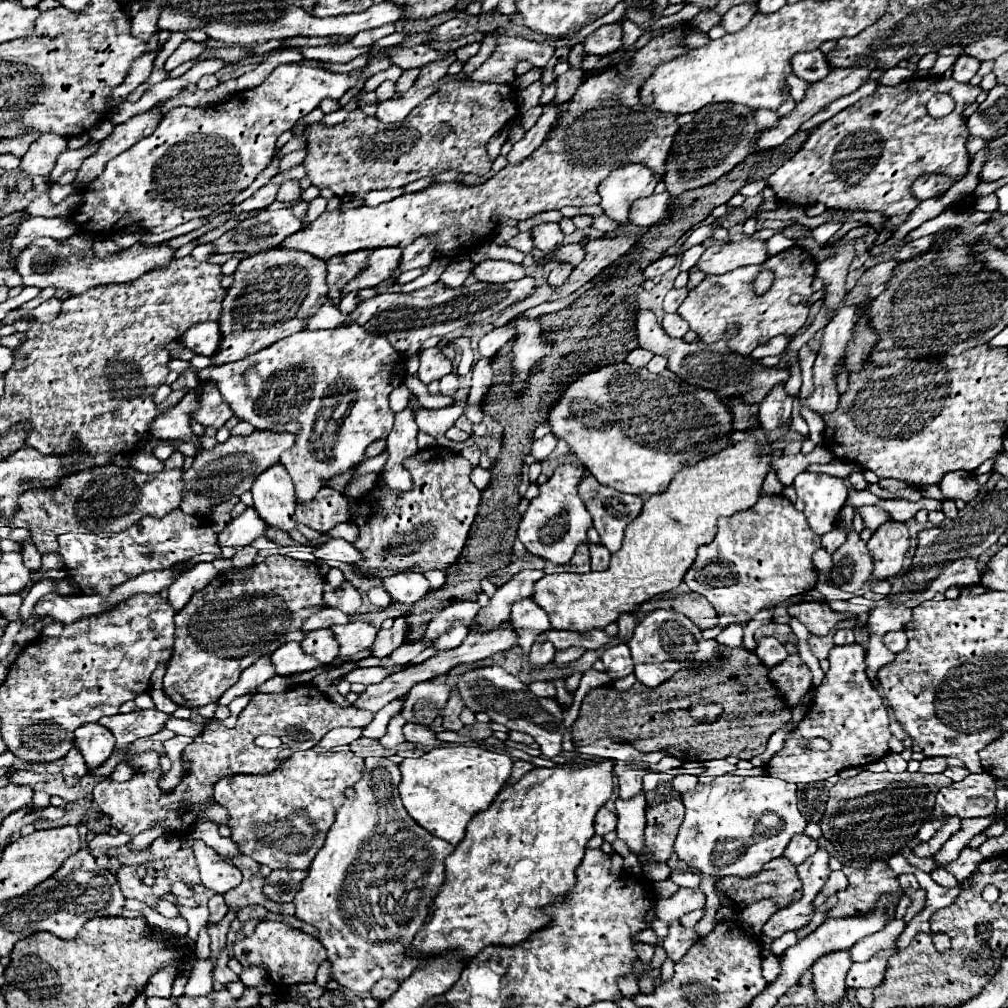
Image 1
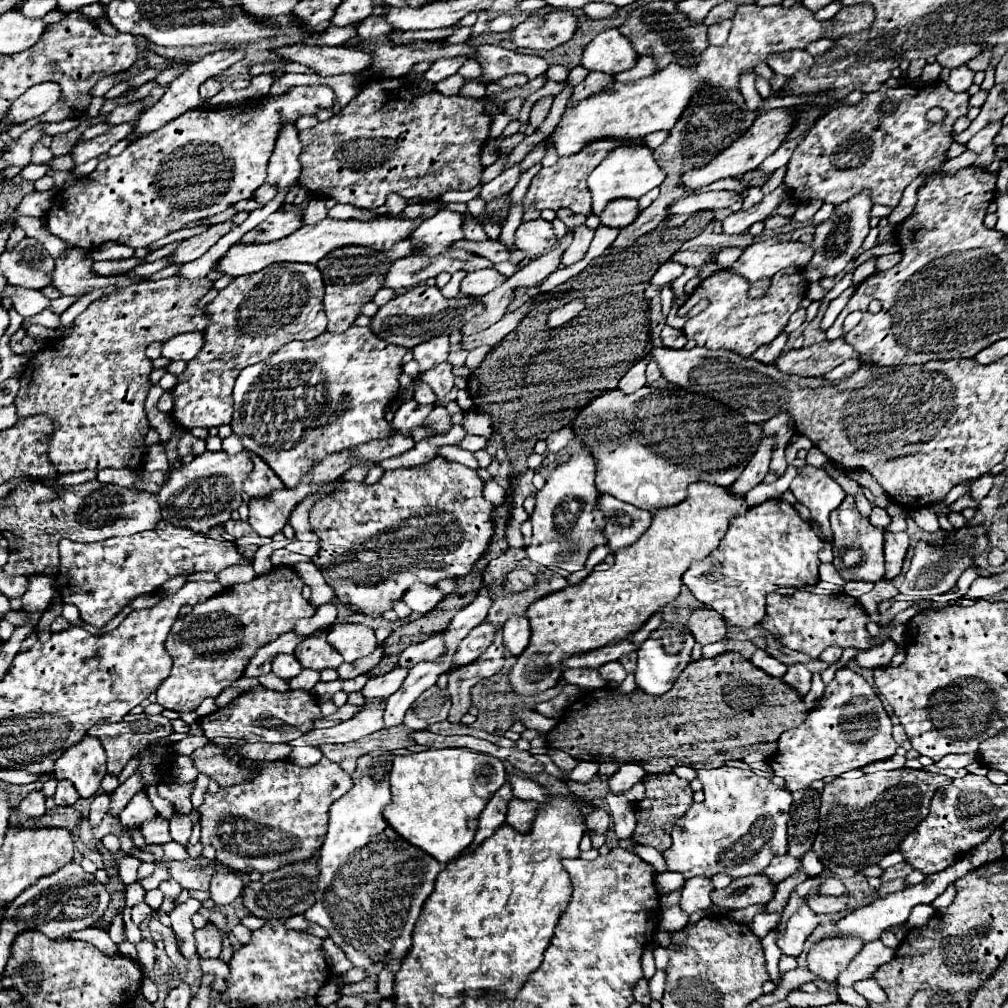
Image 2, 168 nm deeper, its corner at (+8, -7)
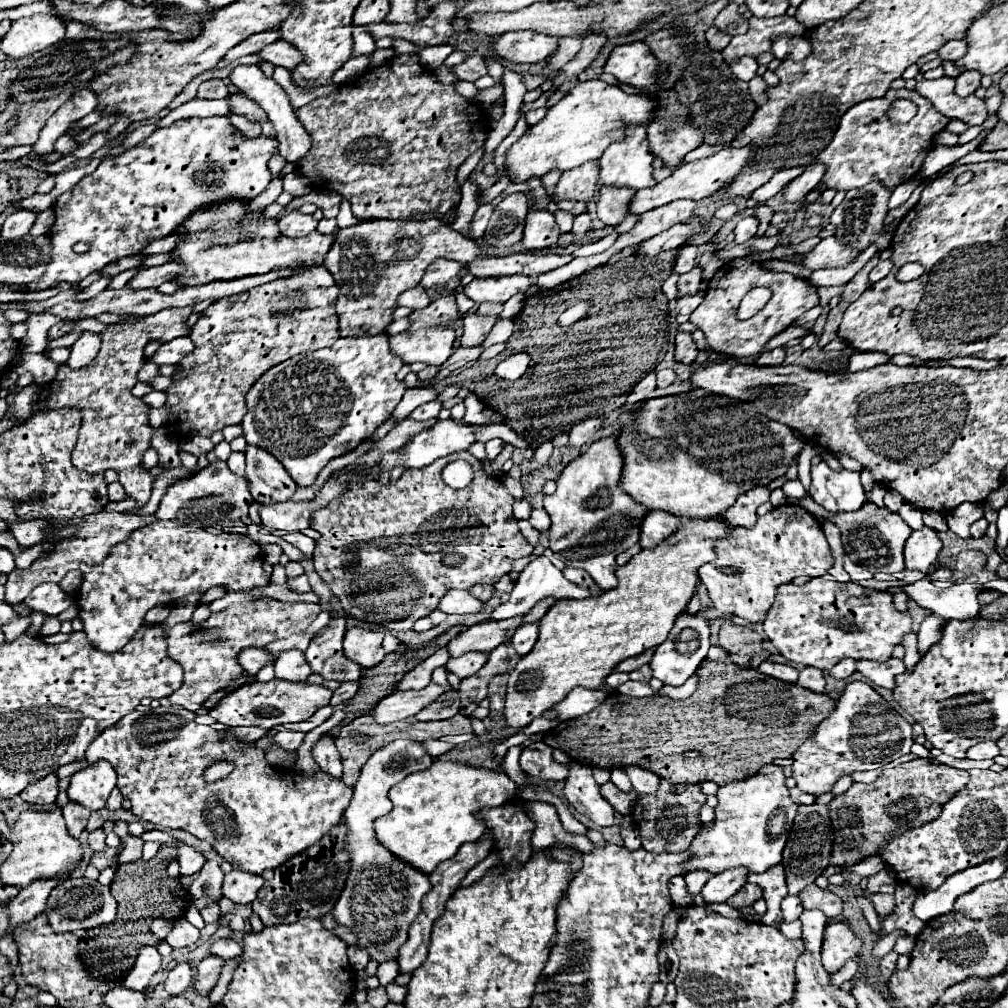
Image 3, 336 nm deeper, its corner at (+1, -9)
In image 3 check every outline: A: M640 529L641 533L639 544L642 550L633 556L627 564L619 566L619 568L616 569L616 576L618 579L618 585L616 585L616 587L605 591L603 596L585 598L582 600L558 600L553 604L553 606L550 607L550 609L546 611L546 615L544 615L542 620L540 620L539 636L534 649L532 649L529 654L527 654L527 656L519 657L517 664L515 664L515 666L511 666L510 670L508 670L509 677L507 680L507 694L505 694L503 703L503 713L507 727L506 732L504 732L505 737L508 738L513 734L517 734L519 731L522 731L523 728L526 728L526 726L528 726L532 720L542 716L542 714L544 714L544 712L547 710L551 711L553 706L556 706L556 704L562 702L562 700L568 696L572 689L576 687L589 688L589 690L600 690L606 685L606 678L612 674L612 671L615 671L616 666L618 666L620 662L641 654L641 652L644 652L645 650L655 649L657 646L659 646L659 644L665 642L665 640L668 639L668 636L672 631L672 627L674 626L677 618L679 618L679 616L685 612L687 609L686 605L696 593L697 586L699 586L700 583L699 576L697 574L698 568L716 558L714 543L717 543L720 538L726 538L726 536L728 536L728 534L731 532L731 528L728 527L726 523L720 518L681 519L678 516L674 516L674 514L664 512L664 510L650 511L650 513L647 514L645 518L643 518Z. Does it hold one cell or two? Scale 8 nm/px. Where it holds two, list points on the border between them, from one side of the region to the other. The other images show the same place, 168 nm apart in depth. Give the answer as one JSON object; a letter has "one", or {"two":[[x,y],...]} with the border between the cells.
{"A":{"two":[[681,519],[678,529],[673,534],[650,549],[642,549]]}}

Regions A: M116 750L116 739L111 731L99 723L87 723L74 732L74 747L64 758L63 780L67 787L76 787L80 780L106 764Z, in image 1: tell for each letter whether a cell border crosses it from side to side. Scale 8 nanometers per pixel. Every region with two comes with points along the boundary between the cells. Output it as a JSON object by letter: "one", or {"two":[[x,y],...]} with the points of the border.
{"A":{"two":[[74,745],[82,758],[88,771]]}}

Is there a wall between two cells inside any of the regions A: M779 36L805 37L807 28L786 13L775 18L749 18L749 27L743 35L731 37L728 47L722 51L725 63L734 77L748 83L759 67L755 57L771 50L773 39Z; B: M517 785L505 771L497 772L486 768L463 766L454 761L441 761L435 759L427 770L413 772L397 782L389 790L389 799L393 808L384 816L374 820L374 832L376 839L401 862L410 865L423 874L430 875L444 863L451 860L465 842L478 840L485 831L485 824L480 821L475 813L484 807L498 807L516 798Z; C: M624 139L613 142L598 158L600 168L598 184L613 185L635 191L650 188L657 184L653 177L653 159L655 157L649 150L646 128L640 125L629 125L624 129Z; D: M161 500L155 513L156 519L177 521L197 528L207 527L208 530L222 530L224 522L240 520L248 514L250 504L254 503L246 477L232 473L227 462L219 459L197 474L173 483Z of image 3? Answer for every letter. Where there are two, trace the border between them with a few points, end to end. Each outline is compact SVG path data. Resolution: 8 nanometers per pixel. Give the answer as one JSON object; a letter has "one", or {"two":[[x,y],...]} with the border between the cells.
{"A":{"two":[[754,57],[742,56],[735,60],[725,61]]},"B":"one","C":"one","D":"one"}

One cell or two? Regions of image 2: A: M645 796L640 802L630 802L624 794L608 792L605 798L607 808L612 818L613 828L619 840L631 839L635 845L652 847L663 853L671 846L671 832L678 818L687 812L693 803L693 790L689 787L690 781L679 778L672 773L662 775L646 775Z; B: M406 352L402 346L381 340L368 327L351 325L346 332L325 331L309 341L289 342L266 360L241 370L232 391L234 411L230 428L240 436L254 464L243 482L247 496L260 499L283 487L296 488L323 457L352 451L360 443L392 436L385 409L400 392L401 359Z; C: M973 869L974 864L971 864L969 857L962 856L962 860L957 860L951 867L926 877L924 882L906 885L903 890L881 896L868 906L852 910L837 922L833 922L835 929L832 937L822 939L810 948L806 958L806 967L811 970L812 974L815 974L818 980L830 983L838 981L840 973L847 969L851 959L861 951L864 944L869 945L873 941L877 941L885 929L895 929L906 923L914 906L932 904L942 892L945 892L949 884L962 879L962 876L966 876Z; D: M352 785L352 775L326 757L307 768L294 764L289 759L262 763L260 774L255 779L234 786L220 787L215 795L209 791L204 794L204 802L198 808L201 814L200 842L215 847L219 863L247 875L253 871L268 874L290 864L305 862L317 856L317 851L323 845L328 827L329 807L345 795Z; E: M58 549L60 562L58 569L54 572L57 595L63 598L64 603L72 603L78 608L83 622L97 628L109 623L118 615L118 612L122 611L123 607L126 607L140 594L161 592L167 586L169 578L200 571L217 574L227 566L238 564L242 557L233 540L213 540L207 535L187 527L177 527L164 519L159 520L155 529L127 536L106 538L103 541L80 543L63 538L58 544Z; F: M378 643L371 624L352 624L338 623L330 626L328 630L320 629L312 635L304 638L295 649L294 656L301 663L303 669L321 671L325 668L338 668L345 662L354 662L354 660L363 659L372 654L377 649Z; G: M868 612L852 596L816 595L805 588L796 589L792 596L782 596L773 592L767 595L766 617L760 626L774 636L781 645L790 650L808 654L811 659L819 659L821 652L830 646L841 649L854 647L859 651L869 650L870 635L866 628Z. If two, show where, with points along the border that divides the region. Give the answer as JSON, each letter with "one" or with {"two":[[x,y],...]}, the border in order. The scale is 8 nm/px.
{"A":{"two":[[634,804],[632,810],[635,814],[635,826],[631,833],[631,838]]},"B":{"two":[[251,454],[258,455],[285,486]]},"C":{"two":[[833,936],[843,938],[855,937],[865,943]]},"D":"one","E":"one","F":{"two":[[327,630],[327,642],[343,660]]},"G":"one"}

